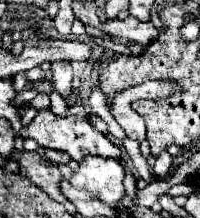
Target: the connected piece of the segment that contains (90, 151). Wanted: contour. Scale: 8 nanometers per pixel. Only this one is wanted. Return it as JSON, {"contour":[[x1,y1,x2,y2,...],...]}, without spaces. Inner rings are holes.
{"contour":[[44,109,38,111,38,115,32,119,32,123,28,127,22,127,20,133,24,139,34,139,38,141,43,148,58,149,58,151,66,151,74,161,84,159,86,155,100,155,100,157,114,157,118,159,118,147,100,131,96,131,88,119,75,120,73,115,65,118,56,117,52,111]]}

